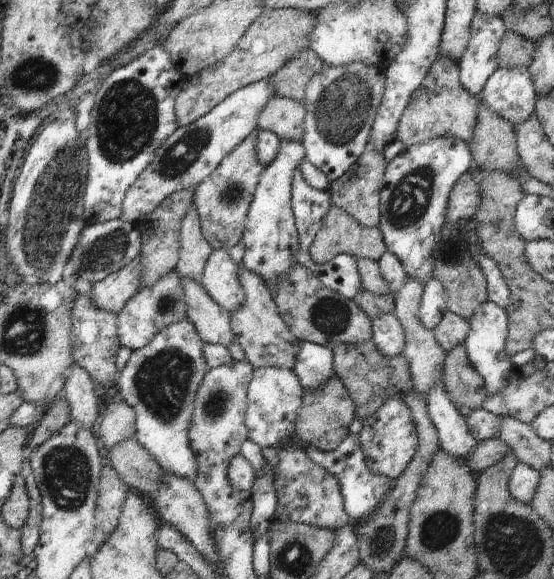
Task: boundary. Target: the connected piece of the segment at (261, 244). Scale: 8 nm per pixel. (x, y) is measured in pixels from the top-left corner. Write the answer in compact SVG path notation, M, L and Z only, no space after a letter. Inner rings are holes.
M280 141L277 156L261 173L248 210L246 229L242 232L246 249L241 264L258 274L267 285L282 281L297 264L295 255L299 252L300 242L291 204L291 187L294 168L299 167L305 156L302 143Z

